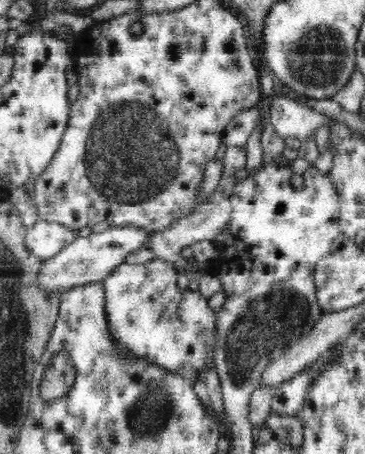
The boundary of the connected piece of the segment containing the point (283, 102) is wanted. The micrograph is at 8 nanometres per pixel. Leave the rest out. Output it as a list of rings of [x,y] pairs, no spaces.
[[[277,95],[268,102],[267,119],[274,126],[274,131],[278,136],[282,136],[284,139],[290,136],[302,142],[312,138],[319,127],[329,124],[329,119],[324,114],[309,108],[308,105],[298,103],[292,98],[288,98],[288,96]]]

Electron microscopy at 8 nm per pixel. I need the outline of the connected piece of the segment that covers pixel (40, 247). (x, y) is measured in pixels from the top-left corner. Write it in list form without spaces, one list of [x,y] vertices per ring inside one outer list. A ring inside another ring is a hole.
[[[40,220],[32,228],[27,228],[25,241],[26,247],[34,257],[48,260],[78,237],[79,230]]]

